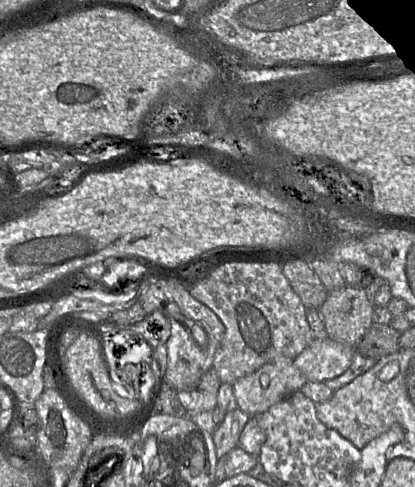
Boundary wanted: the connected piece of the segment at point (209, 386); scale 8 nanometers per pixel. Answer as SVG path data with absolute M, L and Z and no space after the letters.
M212 367L202 375L195 389L177 391L176 395L189 415L213 411L217 405L219 386L220 381Z

